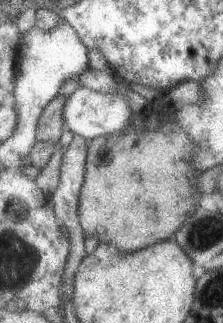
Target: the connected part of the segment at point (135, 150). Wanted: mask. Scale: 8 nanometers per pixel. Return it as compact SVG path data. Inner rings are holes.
M173 121L171 123L163 122L163 126L157 130L151 130L146 127L146 132L138 132L133 125L124 135L113 135L110 137L99 137L89 140L89 160L87 163L87 178L83 189L80 204L81 224L85 229L87 236L95 237L100 244L115 245L118 249L122 249L124 253L134 253L154 244L166 241L172 237L194 214L195 209L199 206L199 194L196 190L197 179L201 176L201 171L195 170L194 162L195 146L190 136L183 132Z

